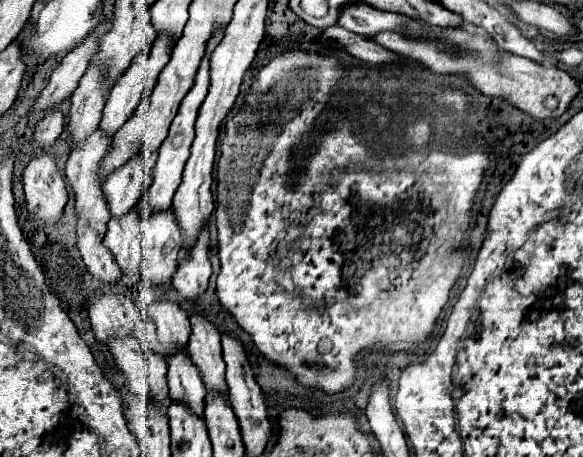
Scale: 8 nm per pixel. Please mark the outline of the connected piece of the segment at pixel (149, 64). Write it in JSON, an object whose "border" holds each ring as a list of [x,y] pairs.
{"border":[[[159,35],[159,39],[155,39],[151,51],[147,51],[147,53],[143,51],[143,53],[139,53],[139,55],[135,57],[135,61],[131,63],[131,67],[129,67],[129,69],[123,73],[123,77],[117,81],[115,89],[111,89],[111,93],[109,93],[109,97],[107,97],[107,103],[105,103],[105,107],[103,107],[103,117],[101,117],[101,121],[99,121],[99,129],[103,129],[105,133],[115,135],[117,129],[135,113],[139,101],[141,101],[147,93],[151,93],[153,85],[157,83],[157,77],[159,77],[161,69],[163,69],[163,67],[167,65],[167,61],[169,61],[167,45],[171,45],[171,39],[165,37],[165,35]]]}

